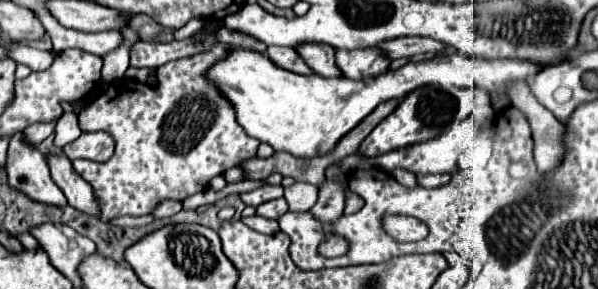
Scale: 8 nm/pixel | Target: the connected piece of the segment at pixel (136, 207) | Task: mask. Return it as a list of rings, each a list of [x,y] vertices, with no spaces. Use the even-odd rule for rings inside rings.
[[[216,43],[208,53],[162,65],[158,87],[118,79],[78,115],[82,132],[108,131],[116,143],[114,155],[104,163],[72,161],[74,171],[96,189],[104,223],[122,215],[152,215],[168,199],[184,201],[204,191],[212,177],[256,155],[260,141],[244,133],[230,101],[208,79],[208,69],[230,49],[226,43]]]

